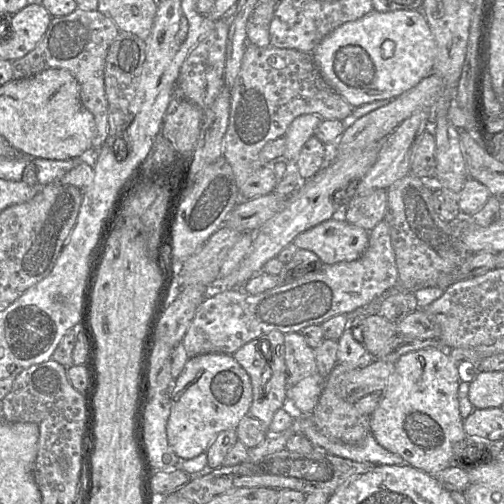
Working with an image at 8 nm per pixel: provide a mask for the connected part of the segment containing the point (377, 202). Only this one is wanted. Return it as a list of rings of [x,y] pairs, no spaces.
[[[377,189],[367,195],[352,198],[341,217],[348,223],[370,232],[384,220],[387,208],[387,190]]]

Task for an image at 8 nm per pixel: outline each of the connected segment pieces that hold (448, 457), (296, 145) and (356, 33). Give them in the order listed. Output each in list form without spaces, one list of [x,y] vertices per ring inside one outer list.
[[[428,347],[402,355],[394,362],[394,370],[381,391],[380,402],[369,416],[370,431],[379,445],[402,457],[408,465],[433,477],[452,465],[453,447],[466,436],[464,420],[459,411],[458,364],[449,356],[447,350]]]
[[[304,114],[295,118],[284,134],[286,149],[282,158],[296,163],[303,145],[314,136],[314,132],[322,120],[315,114]]]
[[[372,10],[334,29],[315,47],[311,55],[325,81],[354,109],[375,101],[392,100],[429,76],[433,72],[436,44],[421,11],[396,10],[383,13]]]

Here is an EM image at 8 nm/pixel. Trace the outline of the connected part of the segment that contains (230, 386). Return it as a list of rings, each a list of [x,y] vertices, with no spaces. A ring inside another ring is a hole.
[[[208,353],[188,359],[178,378],[171,384],[169,396],[171,408],[166,427],[168,443],[180,459],[188,460],[206,452],[220,432],[237,428],[239,422],[249,414],[253,393],[249,375],[232,355]]]

